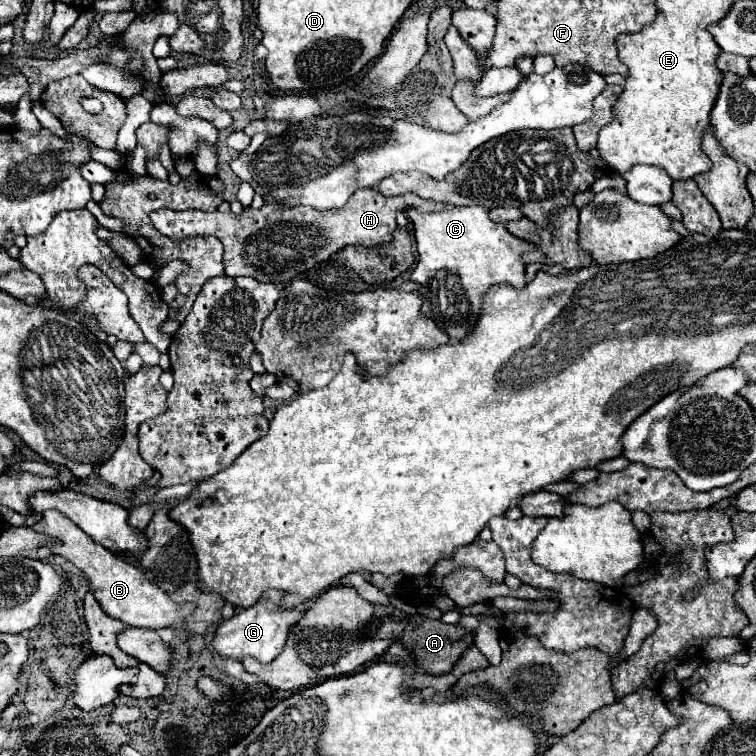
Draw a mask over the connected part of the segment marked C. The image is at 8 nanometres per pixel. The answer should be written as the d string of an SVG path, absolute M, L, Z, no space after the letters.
M447 205L439 213L421 213L417 209L407 209L407 217L413 221L415 241L419 263L413 269L411 281L419 285L419 295L423 299L423 313L433 319L451 339L457 343L475 327L477 315L481 311L481 295L499 283L507 283L511 287L525 287L525 263L521 261L521 253L535 249L533 243L527 243L515 235L511 235L503 223L493 223L489 219L489 211L485 207L453 207Z

